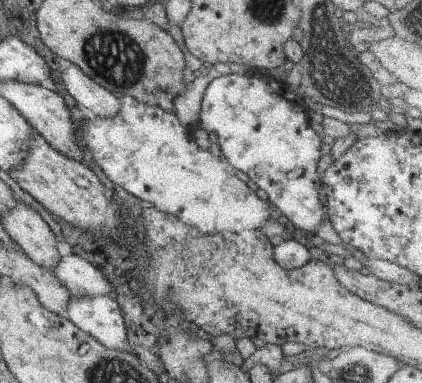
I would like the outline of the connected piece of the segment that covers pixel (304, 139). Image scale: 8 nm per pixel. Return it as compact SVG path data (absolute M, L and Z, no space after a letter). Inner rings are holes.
M244 71L213 79L205 88L199 127L217 135L222 158L233 171L243 171L254 188L267 193L268 203L282 220L289 220L301 232L315 234L325 213L319 196L321 187L317 163L321 158L321 136L311 127L310 111L301 97L275 78Z

